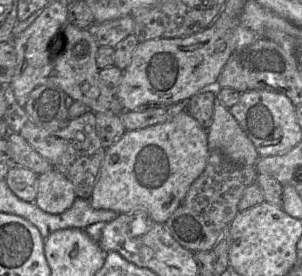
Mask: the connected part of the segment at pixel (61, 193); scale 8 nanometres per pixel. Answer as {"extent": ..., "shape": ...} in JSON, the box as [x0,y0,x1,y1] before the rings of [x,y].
{"extent":[36,169,77,214],"shape":[[[56,169],[38,175],[36,205],[50,214],[71,208],[77,195],[72,182]]]}

